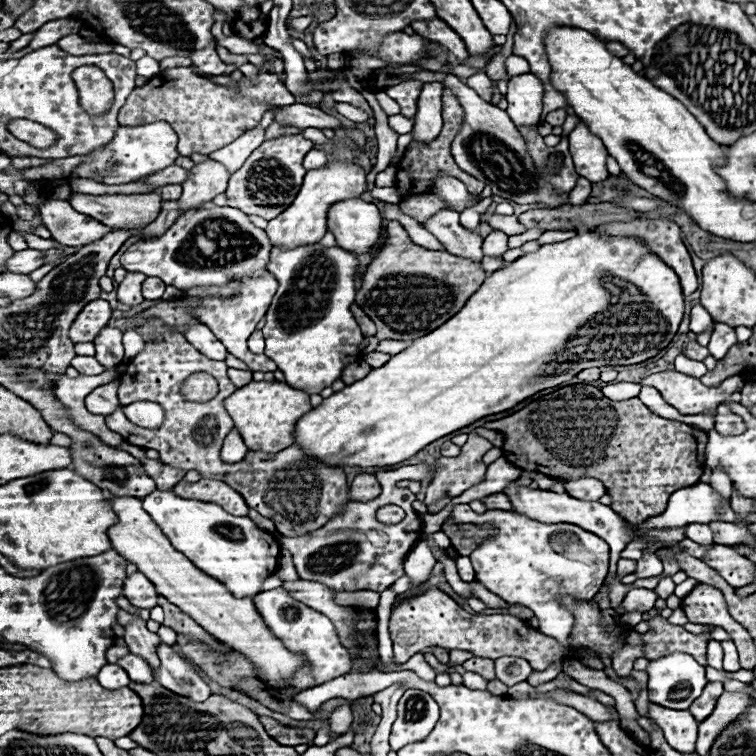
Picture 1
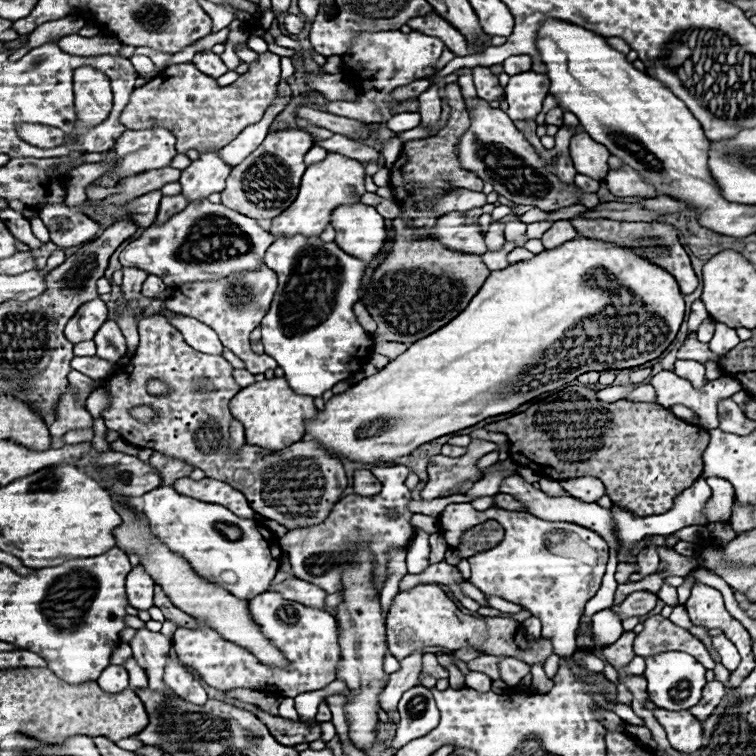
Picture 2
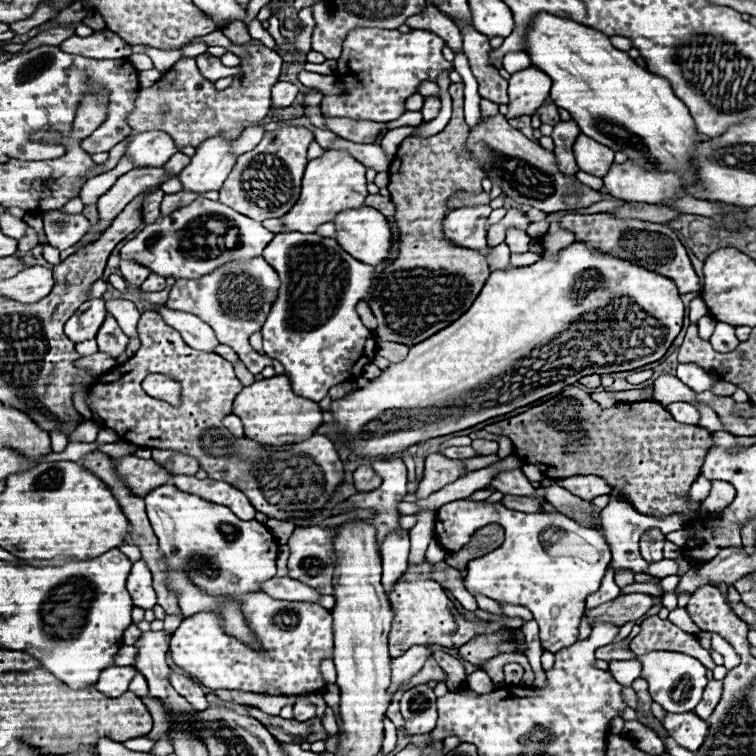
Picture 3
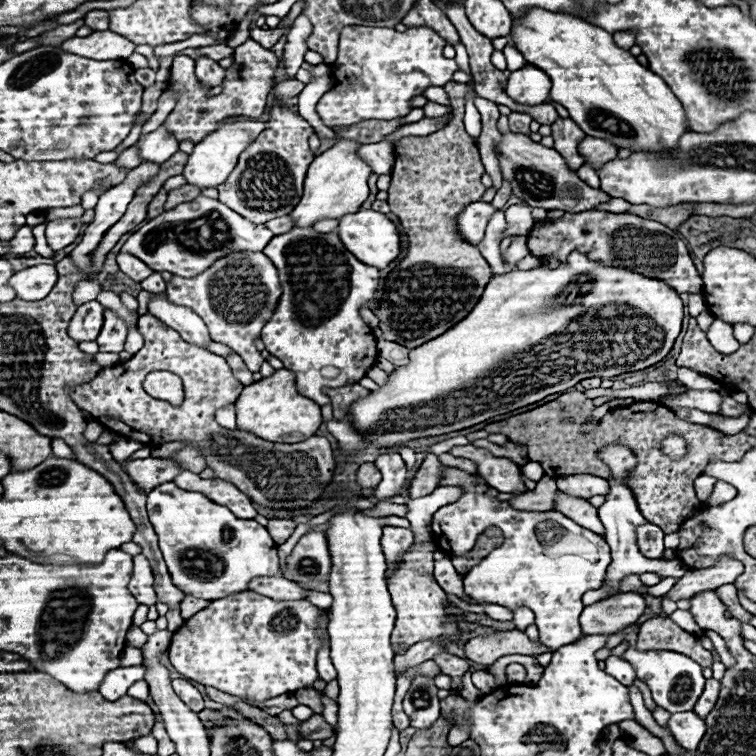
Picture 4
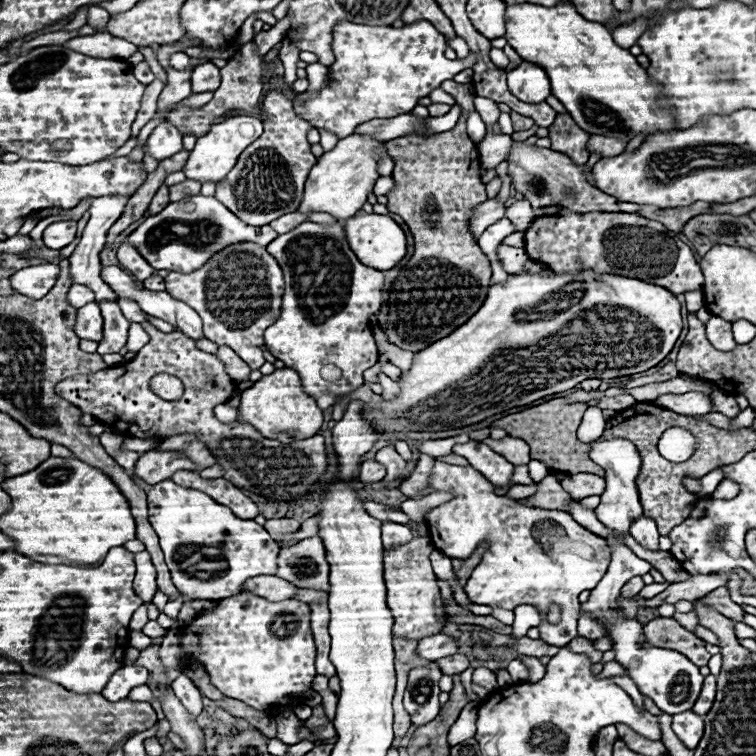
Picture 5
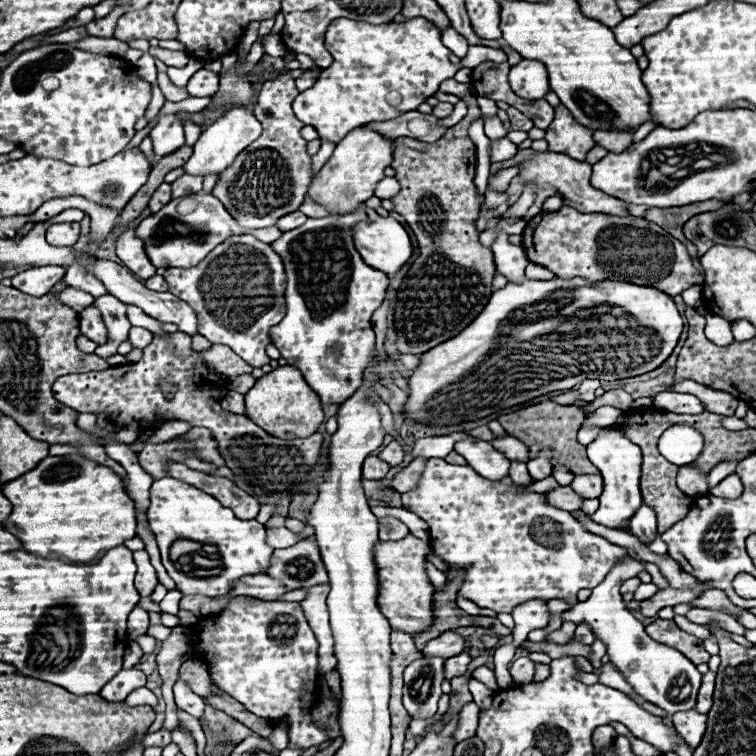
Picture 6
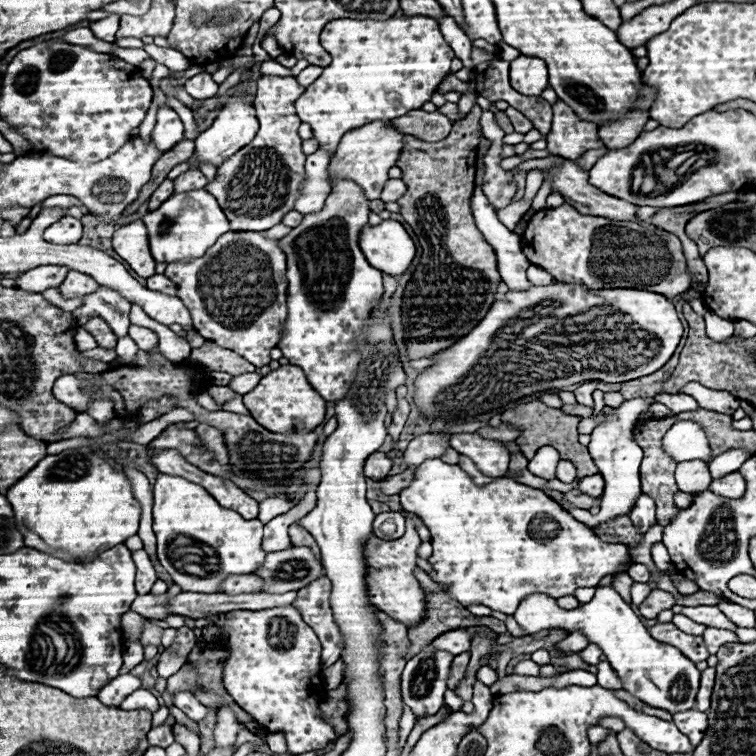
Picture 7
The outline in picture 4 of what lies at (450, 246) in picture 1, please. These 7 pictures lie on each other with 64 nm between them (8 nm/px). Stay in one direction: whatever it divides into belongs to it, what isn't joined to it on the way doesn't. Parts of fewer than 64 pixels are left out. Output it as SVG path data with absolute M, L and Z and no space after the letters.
M474 202L468 206L468 210L464 210L458 216L458 230L464 238L468 238L468 242L478 244L484 238L484 230L488 220L492 218L492 214L496 212L496 208L490 202Z

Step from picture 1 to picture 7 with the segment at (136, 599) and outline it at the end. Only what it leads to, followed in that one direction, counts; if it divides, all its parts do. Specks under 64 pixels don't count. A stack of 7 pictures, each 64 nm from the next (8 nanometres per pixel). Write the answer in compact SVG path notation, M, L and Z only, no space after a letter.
M144 548L132 552L132 558L134 558L134 564L136 564L136 592L148 594L152 584L158 580L156 572L154 572L154 566L152 566Z

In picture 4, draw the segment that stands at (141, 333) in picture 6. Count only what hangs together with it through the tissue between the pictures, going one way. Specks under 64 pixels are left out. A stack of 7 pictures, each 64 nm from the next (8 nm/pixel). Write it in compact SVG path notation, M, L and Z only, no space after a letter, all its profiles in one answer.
M136 326L130 328L128 338L126 338L126 352L128 352L128 354L136 354L142 346L144 346L144 338L142 338L142 334L138 332L138 328L136 328Z

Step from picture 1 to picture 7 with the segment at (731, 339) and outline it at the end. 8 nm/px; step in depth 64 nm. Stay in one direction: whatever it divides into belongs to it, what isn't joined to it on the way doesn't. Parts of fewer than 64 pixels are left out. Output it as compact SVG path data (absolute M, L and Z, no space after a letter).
M706 312L704 320L706 320L706 334L712 340L726 340L728 336L734 334L734 322L732 320L724 320L712 312Z

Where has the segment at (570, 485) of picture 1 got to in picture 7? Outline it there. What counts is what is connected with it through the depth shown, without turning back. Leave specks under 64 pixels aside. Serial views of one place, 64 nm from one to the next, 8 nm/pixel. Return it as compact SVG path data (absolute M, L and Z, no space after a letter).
M600 474L584 476L584 478L580 478L578 490L582 490L588 496L602 496L602 492L604 492L604 478Z

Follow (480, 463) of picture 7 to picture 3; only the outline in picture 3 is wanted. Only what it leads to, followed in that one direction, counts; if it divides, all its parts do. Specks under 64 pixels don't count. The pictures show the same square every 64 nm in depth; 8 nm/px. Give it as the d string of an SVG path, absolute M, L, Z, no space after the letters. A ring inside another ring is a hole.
M450 446L450 448L446 448L442 454L444 454L444 456L448 456L448 458L458 458L458 460L482 456L482 454L476 454L472 446ZM520 468L514 470L500 470L490 486L494 486L494 490L502 492L502 494L512 494L512 496L530 496L536 490L530 486L530 482L526 480L526 476L522 474Z

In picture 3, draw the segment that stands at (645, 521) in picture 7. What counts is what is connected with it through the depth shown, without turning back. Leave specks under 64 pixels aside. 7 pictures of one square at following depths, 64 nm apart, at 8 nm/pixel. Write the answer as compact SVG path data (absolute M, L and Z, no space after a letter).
M650 528L640 538L640 552L642 558L648 562L662 560L662 548L664 548L664 534L658 528Z

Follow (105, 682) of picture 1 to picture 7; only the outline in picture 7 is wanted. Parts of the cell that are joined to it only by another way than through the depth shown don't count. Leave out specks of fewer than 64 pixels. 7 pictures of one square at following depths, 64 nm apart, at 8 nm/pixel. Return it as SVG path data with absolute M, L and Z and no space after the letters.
M120 674L114 680L110 680L98 694L98 700L104 706L120 706L120 702L130 696L134 690L140 688L140 680L132 674Z

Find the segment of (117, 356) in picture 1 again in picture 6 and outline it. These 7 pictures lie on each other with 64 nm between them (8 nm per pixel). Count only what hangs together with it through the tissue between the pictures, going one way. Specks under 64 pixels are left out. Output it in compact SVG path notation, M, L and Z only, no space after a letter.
M104 294L104 296L94 298L94 302L90 306L98 308L102 312L102 318L104 318L108 334L110 334L110 340L104 346L98 346L94 350L96 356L106 360L106 358L116 354L120 342L128 340L128 330L130 330L132 324L126 318L126 304L116 300L112 294Z

